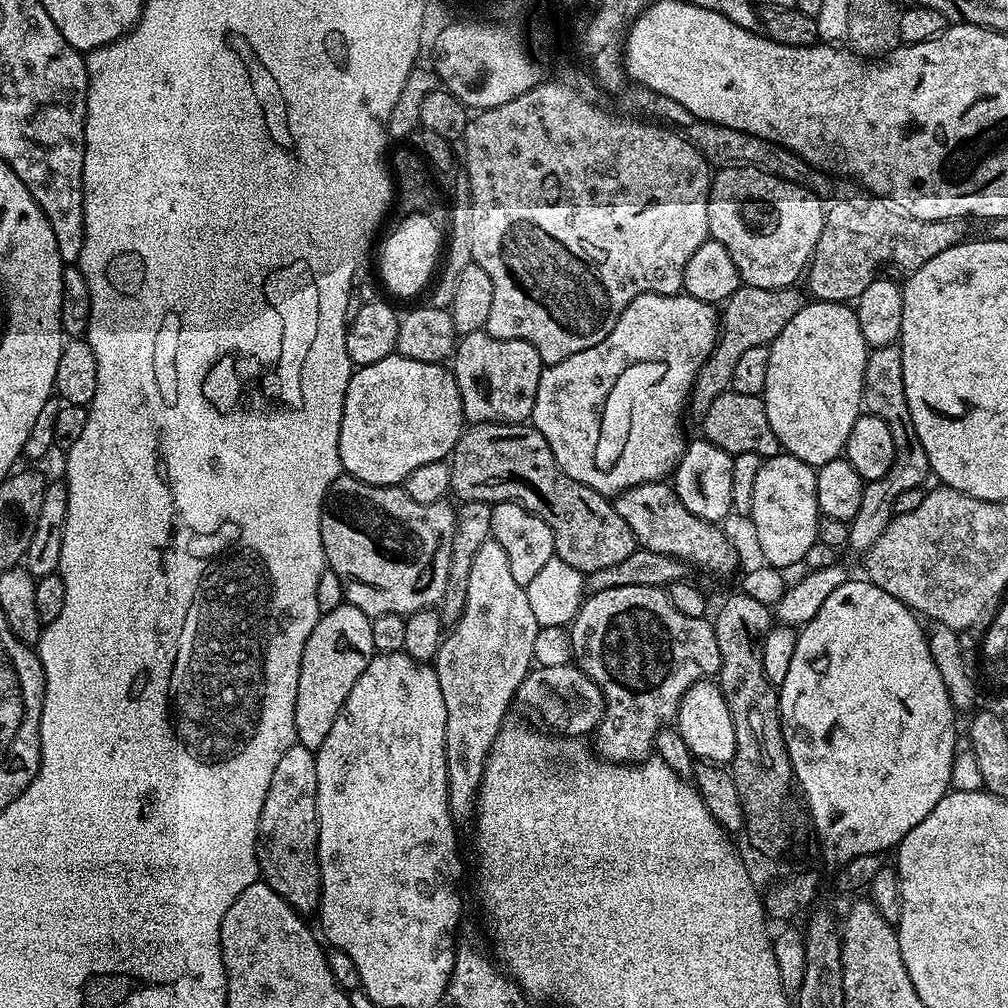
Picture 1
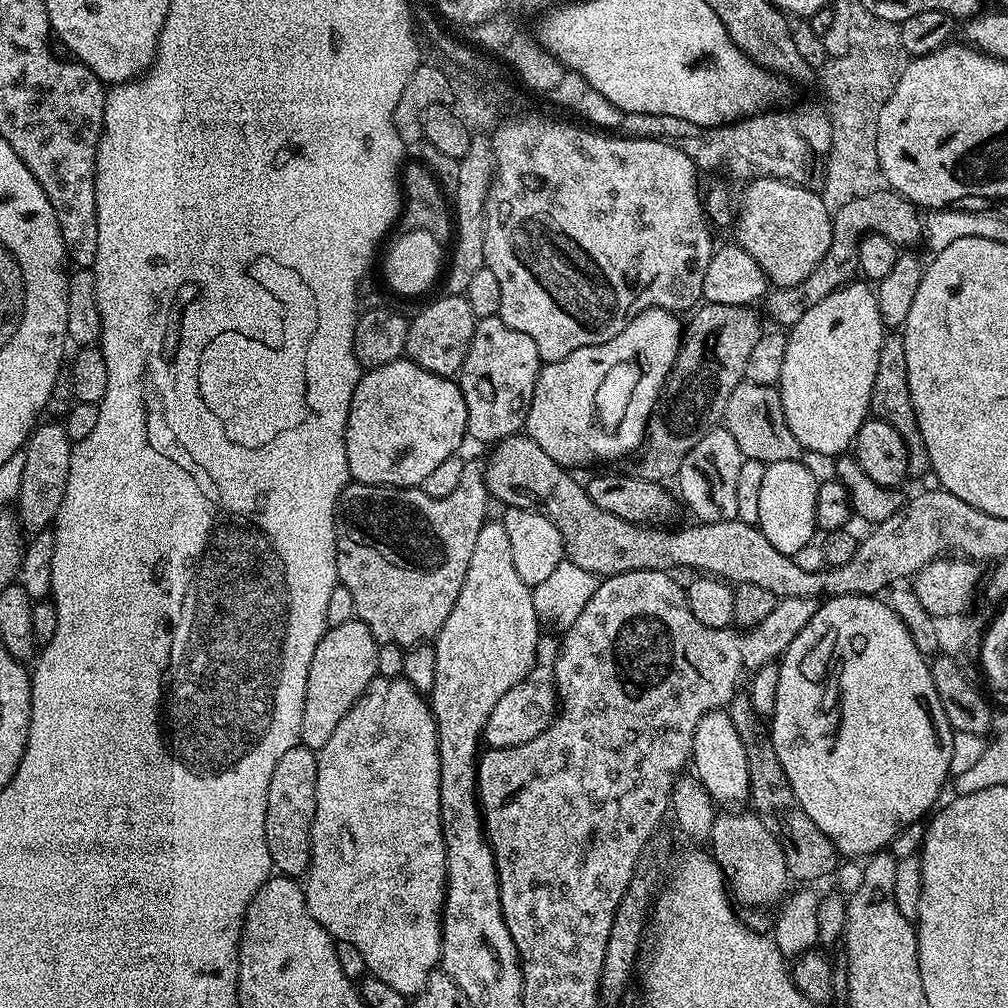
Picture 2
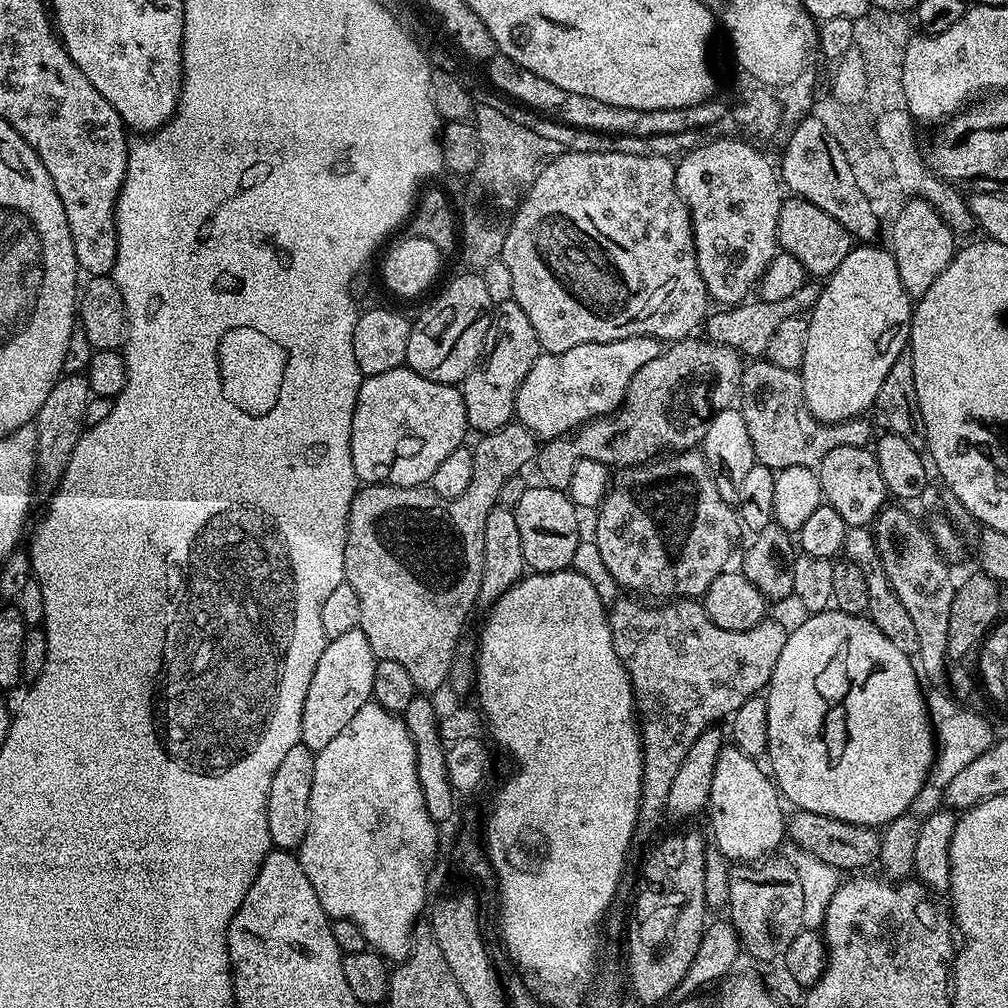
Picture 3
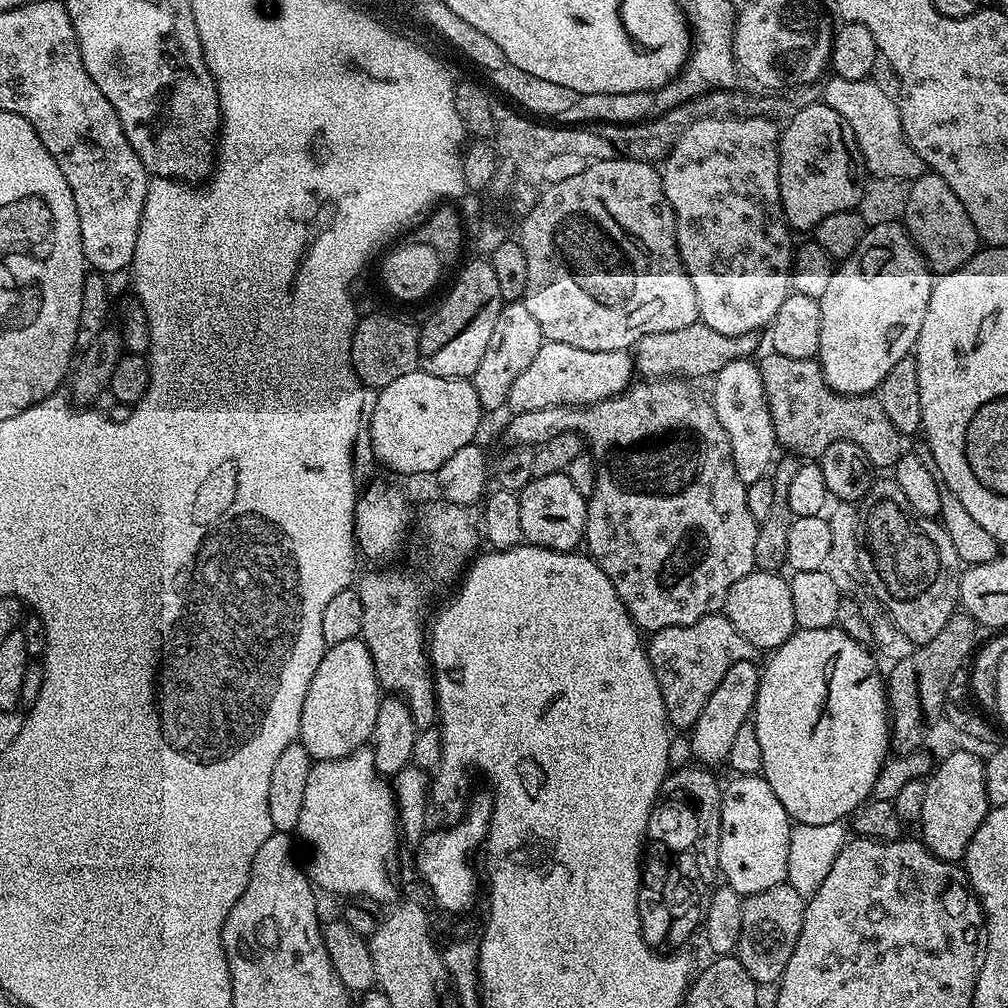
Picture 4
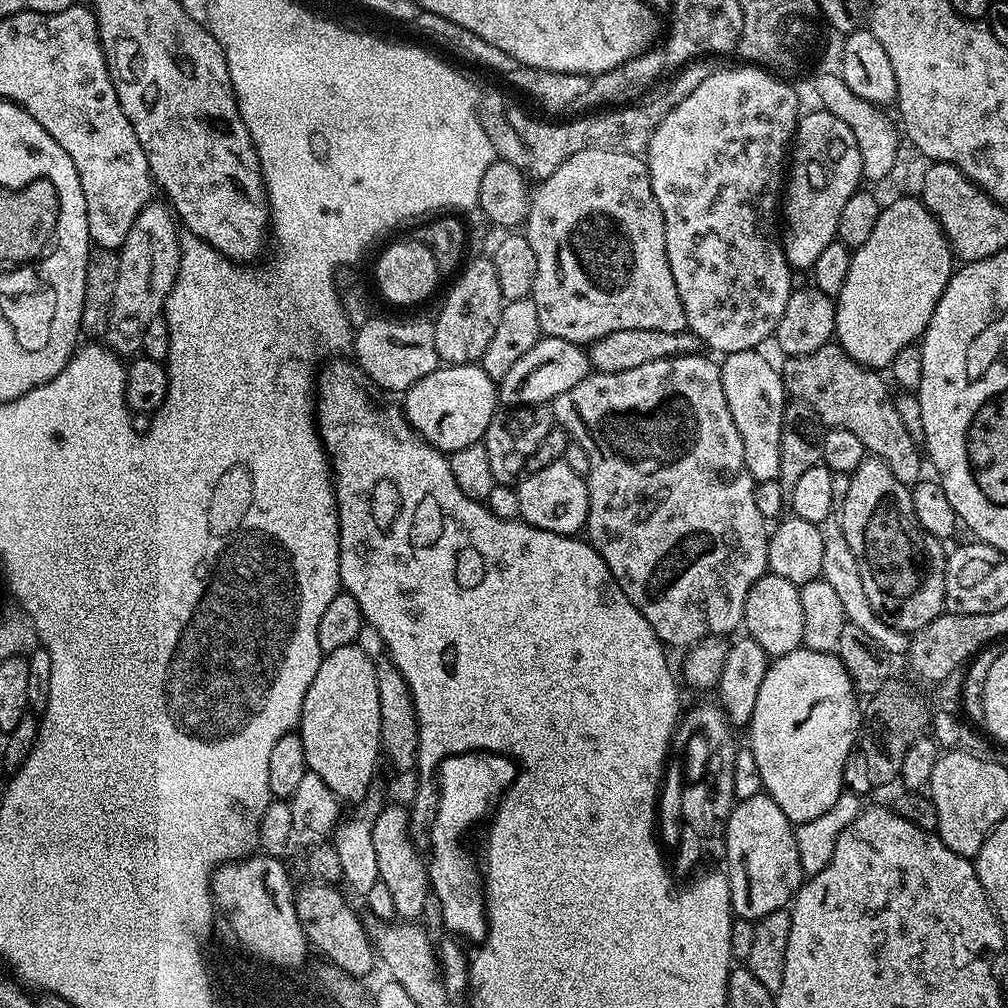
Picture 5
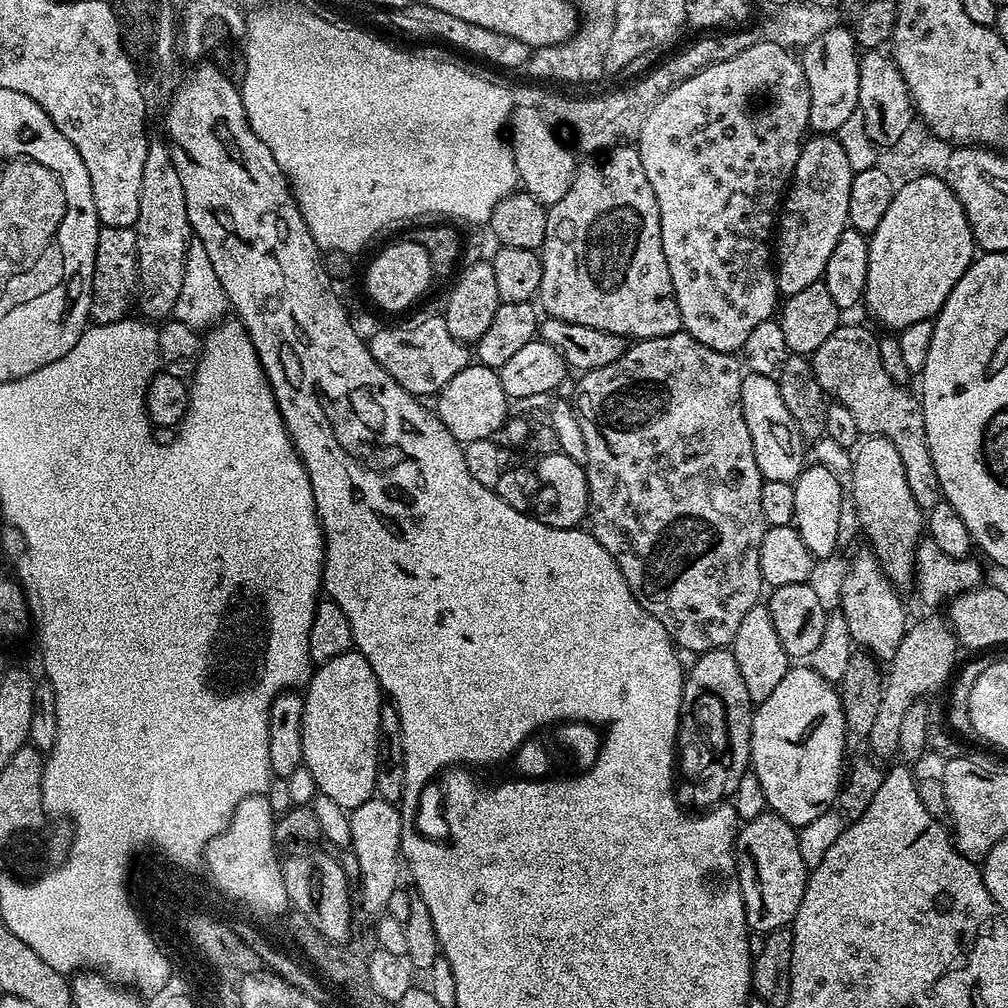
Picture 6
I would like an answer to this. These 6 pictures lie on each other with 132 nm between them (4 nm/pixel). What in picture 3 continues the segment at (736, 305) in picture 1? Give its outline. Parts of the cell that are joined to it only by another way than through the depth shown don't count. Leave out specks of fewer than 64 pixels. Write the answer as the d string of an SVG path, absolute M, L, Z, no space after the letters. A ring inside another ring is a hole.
M685 338L669 343L630 382L624 392L623 405L609 417L600 416L581 424L571 434L559 436L553 440L545 440L539 445L534 468L540 475L539 483L545 488L567 490L570 478L574 475L574 466L578 462L602 462L613 469L633 468L635 464L648 464L653 458L659 457L663 448L672 448L673 453L687 452L695 449L703 441L704 429L722 410L733 407L740 390L740 374L742 357L725 344L714 344L707 338Z

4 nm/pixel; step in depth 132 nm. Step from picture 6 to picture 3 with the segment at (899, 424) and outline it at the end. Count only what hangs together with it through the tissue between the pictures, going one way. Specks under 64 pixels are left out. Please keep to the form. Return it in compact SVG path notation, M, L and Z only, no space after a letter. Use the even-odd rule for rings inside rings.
M763 358L753 359L743 365L738 407L746 422L746 431L750 434L750 446L754 446L756 463L773 470L790 466L816 470L834 447L867 448L874 440L873 425L868 425L864 418L843 420L840 424L817 422L804 401L799 371L782 370L782 366L774 366L774 362Z

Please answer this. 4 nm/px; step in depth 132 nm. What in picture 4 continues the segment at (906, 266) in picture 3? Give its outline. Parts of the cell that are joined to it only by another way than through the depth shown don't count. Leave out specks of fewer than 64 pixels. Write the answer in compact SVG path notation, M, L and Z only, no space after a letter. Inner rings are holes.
M931 170L911 181L906 191L902 223L933 273L953 272L970 263L972 257L981 251L982 241L970 214L966 214L966 206L958 202L958 194L954 194L954 190L950 190L950 186L946 186L946 182Z

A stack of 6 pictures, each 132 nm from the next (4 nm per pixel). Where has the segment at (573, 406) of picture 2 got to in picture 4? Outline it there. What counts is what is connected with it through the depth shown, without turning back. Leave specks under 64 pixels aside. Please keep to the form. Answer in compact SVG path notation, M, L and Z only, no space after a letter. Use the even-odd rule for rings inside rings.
M549 340L538 350L538 355L522 374L518 374L514 386L510 386L507 407L513 413L526 410L542 410L546 406L570 404L583 406L597 404L611 396L617 396L634 380L634 365L627 351L578 350L578 346L566 346L566 342Z

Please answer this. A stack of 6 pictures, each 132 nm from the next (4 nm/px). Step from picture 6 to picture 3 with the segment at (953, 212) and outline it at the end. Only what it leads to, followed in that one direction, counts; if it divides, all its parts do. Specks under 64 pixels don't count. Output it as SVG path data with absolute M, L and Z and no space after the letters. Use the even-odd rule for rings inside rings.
M853 247L850 254L846 254L846 258L842 258L842 266L838 266L838 270L834 270L831 276L823 281L820 288L820 297L816 299L816 304L810 309L808 321L808 337L806 338L806 354L802 357L802 366L798 370L802 378L802 390L804 391L804 401L810 410L810 414L817 422L822 424L840 424L843 420L854 420L865 415L864 411L871 409L876 403L876 395L882 387L882 382L886 378L886 373L890 370L890 366L894 366L894 362L899 356L905 355L906 349L910 344L912 335L912 309L914 307L913 297L906 294L898 278L898 268L894 262L891 251L887 247L884 248L860 248Z

